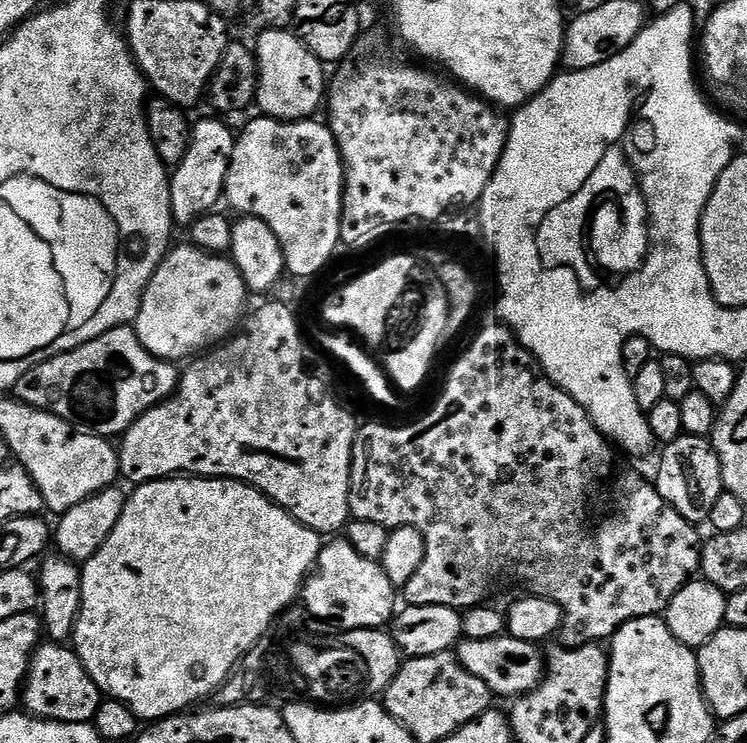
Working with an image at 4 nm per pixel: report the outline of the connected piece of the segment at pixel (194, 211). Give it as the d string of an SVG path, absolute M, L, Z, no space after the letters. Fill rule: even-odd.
M212 119L216 120L200 120L192 124L190 150L186 150L186 158L175 165L170 176L170 206L173 221L177 225L191 226L203 216L209 215L215 209L212 207L221 203L224 194L224 183L234 154L237 133L231 132L223 124L223 119Z

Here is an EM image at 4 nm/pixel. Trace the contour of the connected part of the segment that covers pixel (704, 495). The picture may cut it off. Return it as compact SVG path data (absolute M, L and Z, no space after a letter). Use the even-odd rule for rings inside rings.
M679 436L674 442L663 445L660 465L656 468L654 487L658 494L682 518L697 526L703 525L714 510L714 502L724 492L722 466L718 462L716 447L707 436Z

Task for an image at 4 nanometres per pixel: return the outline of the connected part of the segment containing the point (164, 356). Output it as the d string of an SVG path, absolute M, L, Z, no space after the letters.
M191 246L173 247L146 286L134 331L142 346L160 360L187 361L233 335L248 299L248 288L231 259Z

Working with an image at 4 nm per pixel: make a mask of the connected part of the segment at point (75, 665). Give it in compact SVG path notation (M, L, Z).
M44 642L37 647L28 666L28 675L24 677L22 708L25 713L38 720L87 724L95 721L101 699L100 688L71 647L60 642Z

